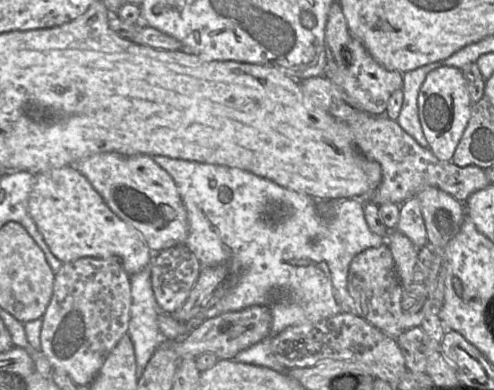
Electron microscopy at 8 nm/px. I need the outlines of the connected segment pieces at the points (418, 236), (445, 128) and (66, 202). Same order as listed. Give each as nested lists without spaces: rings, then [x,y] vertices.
[[[416,196],[401,204],[400,218],[395,229],[408,237],[417,249],[428,243],[420,202]]]
[[[441,66],[428,73],[418,94],[418,115],[429,149],[441,161],[451,161],[471,116],[472,103],[461,69]]]
[[[74,166],[35,174],[29,212],[51,252],[62,262],[82,257],[118,258],[129,275],[151,264],[153,252],[139,231],[118,217]]]

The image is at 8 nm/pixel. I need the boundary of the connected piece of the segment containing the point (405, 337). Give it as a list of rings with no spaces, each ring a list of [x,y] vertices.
[[[421,326],[403,331],[396,341],[404,357],[406,369],[411,372],[426,373],[430,355],[441,351],[440,343],[431,339]]]

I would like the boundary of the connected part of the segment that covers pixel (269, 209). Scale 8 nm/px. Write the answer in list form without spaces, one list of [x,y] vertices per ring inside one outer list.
[[[163,155],[151,157],[171,175],[185,205],[189,233],[184,245],[195,254],[202,268],[219,264],[228,266],[225,280],[213,291],[205,305],[206,317],[242,310],[252,305],[270,307],[272,325],[269,334],[231,360],[287,374],[292,368],[279,364],[271,352],[272,340],[280,332],[289,326],[315,323],[341,313],[355,314],[355,304],[347,289],[349,265],[357,254],[380,247],[386,241],[386,237],[373,233],[368,227],[363,209],[365,202],[360,199],[328,200],[332,201],[335,216],[325,221],[317,214],[317,200],[314,197],[249,171]]]

